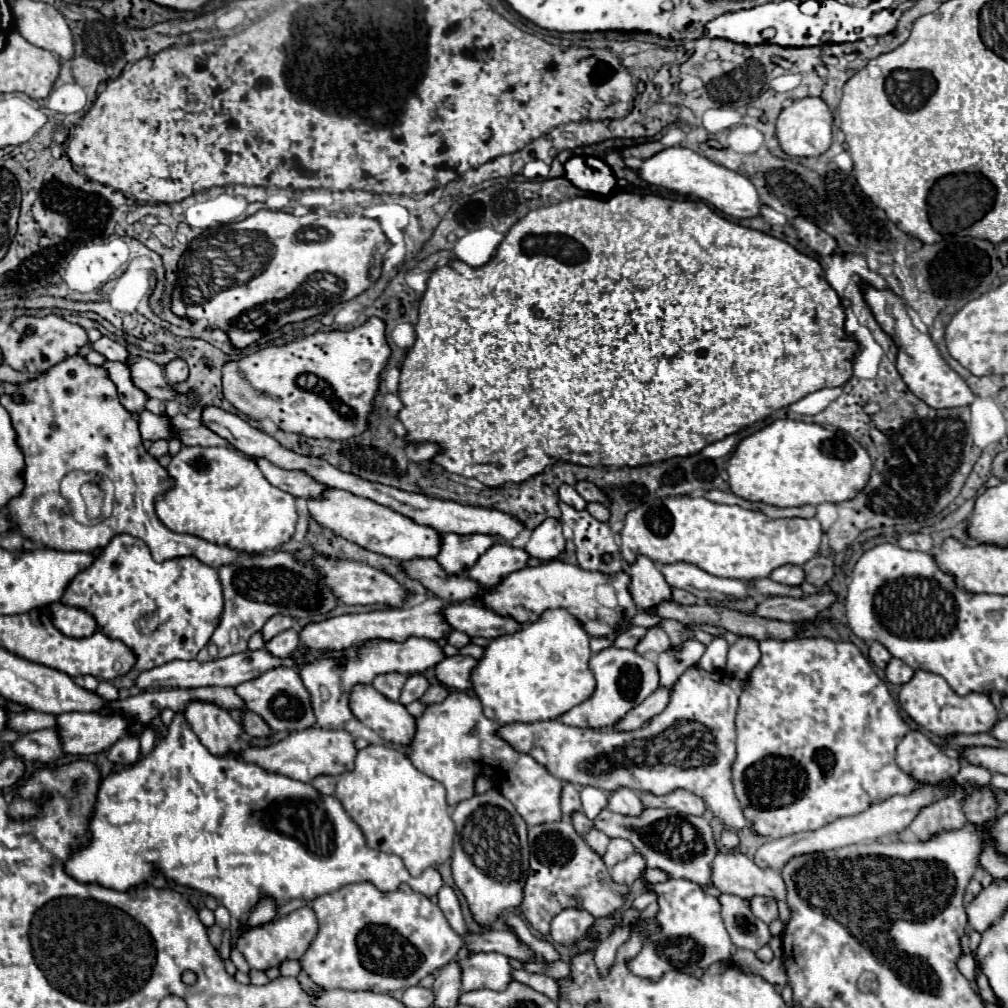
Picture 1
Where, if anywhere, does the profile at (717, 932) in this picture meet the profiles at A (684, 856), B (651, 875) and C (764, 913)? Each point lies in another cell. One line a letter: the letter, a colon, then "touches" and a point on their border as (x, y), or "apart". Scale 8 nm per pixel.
A: touches (685, 879)
B: touches (658, 882)
C: apart

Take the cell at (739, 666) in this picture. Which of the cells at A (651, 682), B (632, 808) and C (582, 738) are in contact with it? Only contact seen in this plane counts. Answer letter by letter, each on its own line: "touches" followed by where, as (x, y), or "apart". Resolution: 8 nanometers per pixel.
A: apart
B: apart
C: touches (733, 676)

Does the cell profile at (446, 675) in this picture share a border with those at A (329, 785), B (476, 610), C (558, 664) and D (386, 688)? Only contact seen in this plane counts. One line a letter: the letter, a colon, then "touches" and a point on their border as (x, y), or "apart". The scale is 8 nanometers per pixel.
A: apart
B: apart
C: touches (470, 675)
D: apart

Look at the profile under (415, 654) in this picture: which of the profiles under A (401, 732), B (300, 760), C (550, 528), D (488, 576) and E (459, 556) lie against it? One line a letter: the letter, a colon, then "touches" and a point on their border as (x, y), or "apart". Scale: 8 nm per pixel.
A: touches (349, 694)
B: touches (328, 729)
C: apart
D: apart
E: apart

